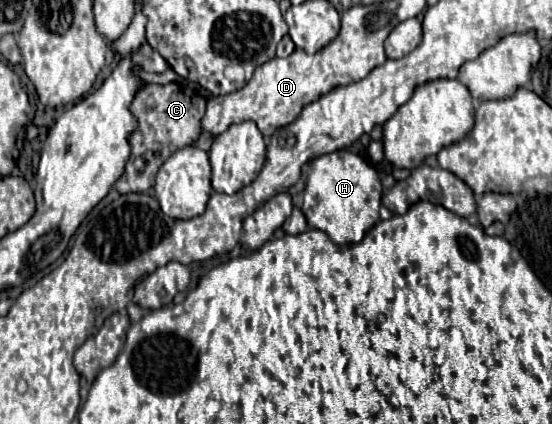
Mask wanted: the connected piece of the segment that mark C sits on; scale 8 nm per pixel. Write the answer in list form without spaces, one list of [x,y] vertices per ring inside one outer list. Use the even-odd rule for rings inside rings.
[[[146,83],[134,97],[134,115],[138,117],[138,129],[130,137],[132,155],[126,163],[124,175],[116,181],[116,189],[120,193],[144,193],[154,185],[154,177],[166,157],[176,149],[192,145],[202,135],[202,117],[206,113],[206,99],[178,83],[168,85],[152,85]]]

